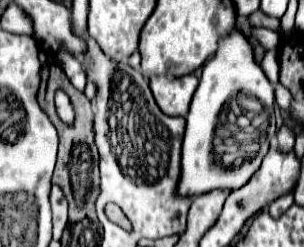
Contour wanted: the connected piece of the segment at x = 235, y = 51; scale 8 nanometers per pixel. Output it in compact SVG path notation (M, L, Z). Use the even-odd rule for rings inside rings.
M235 28L219 42L215 56L203 66L203 74L185 120L187 126L181 146L181 174L177 182L177 194L185 198L195 198L203 192L211 192L217 188L233 192L245 186L253 172L257 172L257 168L261 166L261 158L267 154L273 142L275 98L273 84L267 80L261 66L253 60L249 40ZM217 138L235 138L235 142L239 138L239 152L235 156L239 160L233 160L233 164L223 164L213 158ZM245 150L249 150L249 154Z

